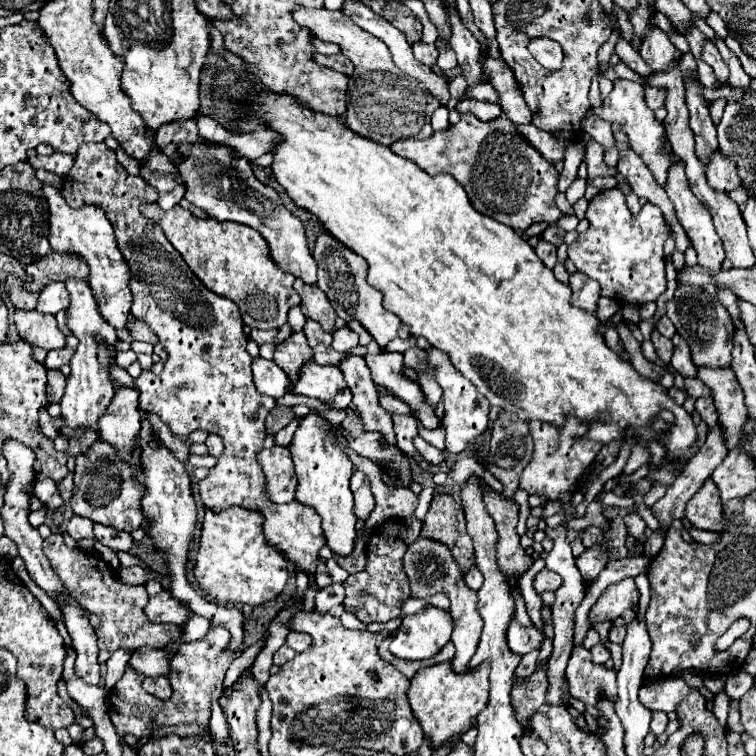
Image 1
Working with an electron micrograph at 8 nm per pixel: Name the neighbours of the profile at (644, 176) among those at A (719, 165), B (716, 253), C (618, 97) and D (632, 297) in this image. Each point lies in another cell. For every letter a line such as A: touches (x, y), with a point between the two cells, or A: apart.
A: apart
B: touches (675, 213)
C: touches (646, 165)
D: touches (659, 210)

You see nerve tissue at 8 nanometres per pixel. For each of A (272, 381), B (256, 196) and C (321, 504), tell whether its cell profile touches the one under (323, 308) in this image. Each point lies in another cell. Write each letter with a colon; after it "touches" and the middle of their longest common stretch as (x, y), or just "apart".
A: apart
B: touches (304, 281)
C: apart

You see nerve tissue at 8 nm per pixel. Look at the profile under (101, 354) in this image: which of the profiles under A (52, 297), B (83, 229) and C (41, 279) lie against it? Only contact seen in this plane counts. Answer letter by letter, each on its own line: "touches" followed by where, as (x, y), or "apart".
A: touches (67, 293)
B: touches (101, 312)
C: touches (74, 277)

